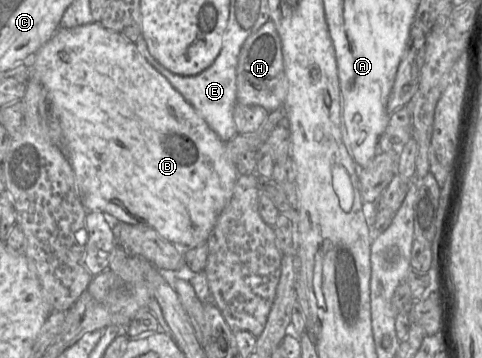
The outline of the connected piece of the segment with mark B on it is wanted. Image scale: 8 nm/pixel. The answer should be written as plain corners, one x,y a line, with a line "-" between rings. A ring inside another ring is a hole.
98,23
73,28
60,28
29,60
31,74
36,74
47,91
48,110
57,119
66,147
66,158
75,174
77,193
86,211
110,214
118,221
132,225
144,225
154,229
163,239
179,248
191,248
207,241
214,223
229,202
239,176
223,142
198,114
193,106
157,72
139,53
134,42
121,34
108,30

